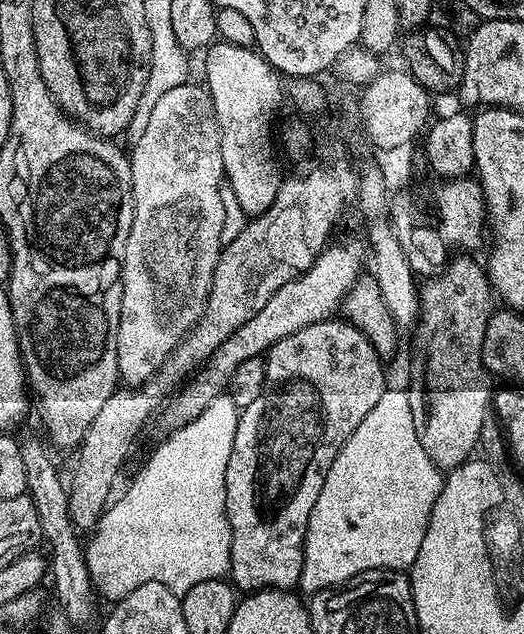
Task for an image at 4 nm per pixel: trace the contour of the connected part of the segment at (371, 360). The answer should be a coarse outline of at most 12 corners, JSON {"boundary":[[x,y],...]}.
{"boundary":[[342,318],[265,353],[240,411],[229,580],[299,588],[333,458],[389,381]]}

